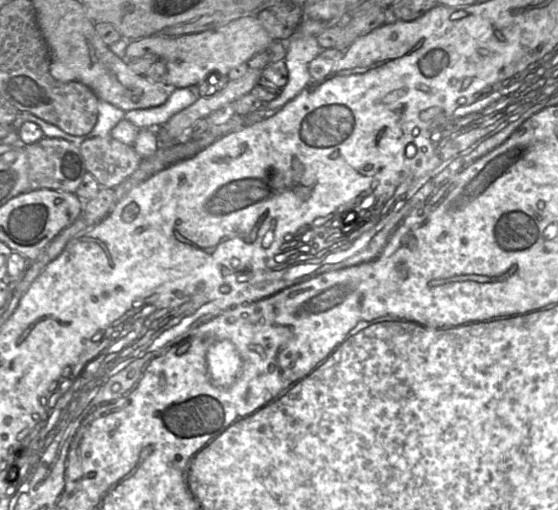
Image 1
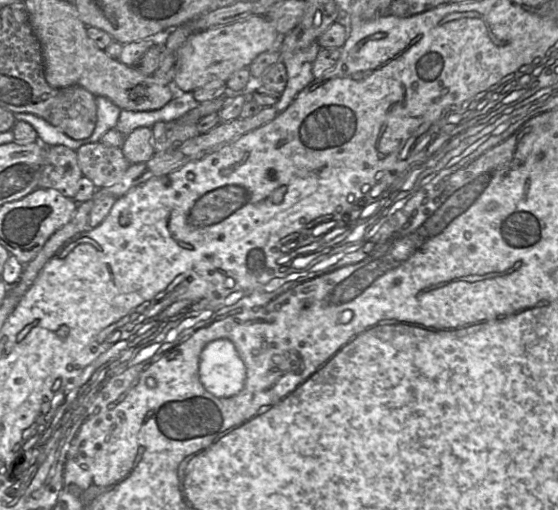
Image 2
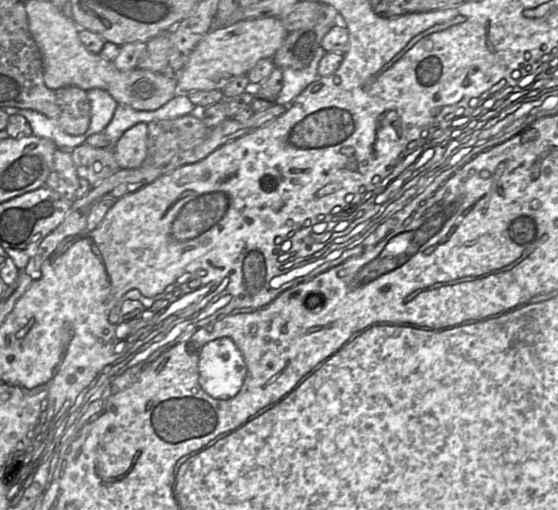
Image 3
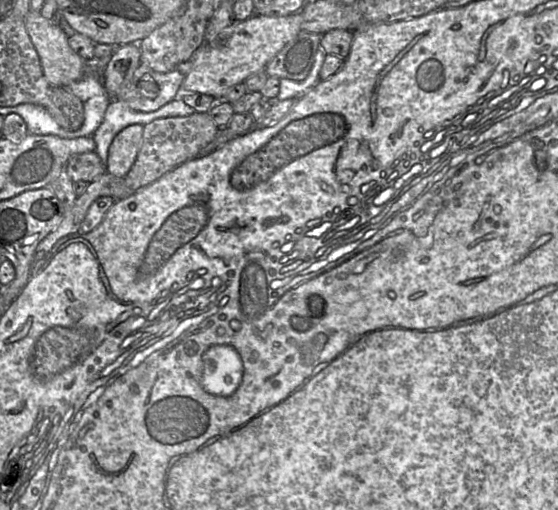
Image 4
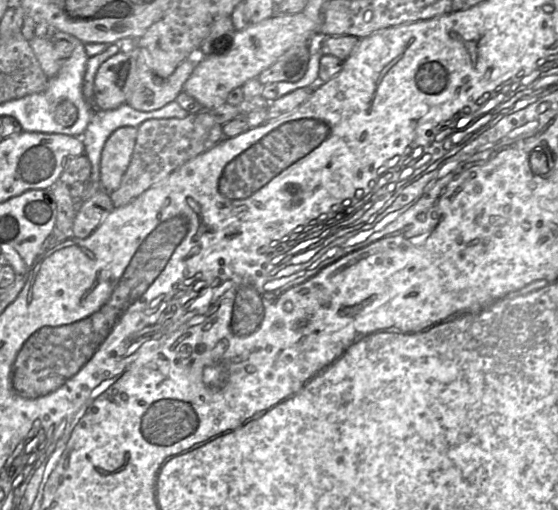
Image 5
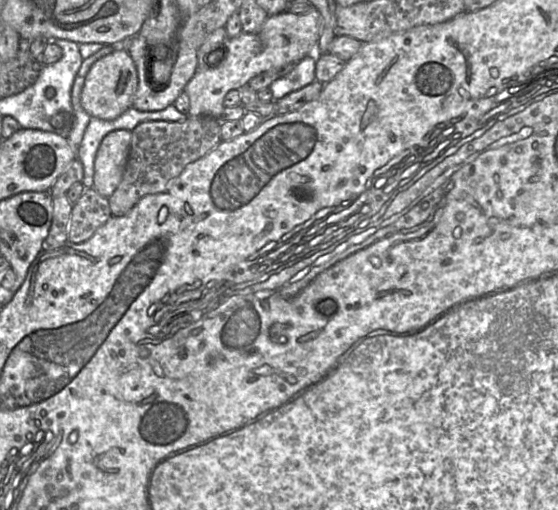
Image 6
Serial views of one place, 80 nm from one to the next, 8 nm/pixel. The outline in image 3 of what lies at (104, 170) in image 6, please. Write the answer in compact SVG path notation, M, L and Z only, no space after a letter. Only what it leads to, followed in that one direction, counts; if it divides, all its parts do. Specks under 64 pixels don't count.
M138 123L126 130L114 147L120 169L135 169L142 165L147 155L148 125Z

